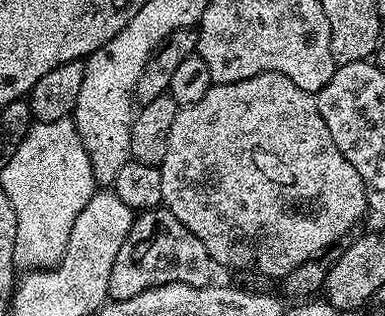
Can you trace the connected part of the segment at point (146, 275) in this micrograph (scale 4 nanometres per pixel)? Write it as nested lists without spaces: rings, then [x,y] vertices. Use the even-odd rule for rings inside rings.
[[[166,208],[139,211],[132,219],[132,227],[114,256],[114,268],[110,268],[108,297],[112,300],[130,300],[138,292],[146,292],[155,286],[180,282],[183,286],[206,286],[213,281],[214,263],[206,252],[202,240],[194,236]]]

